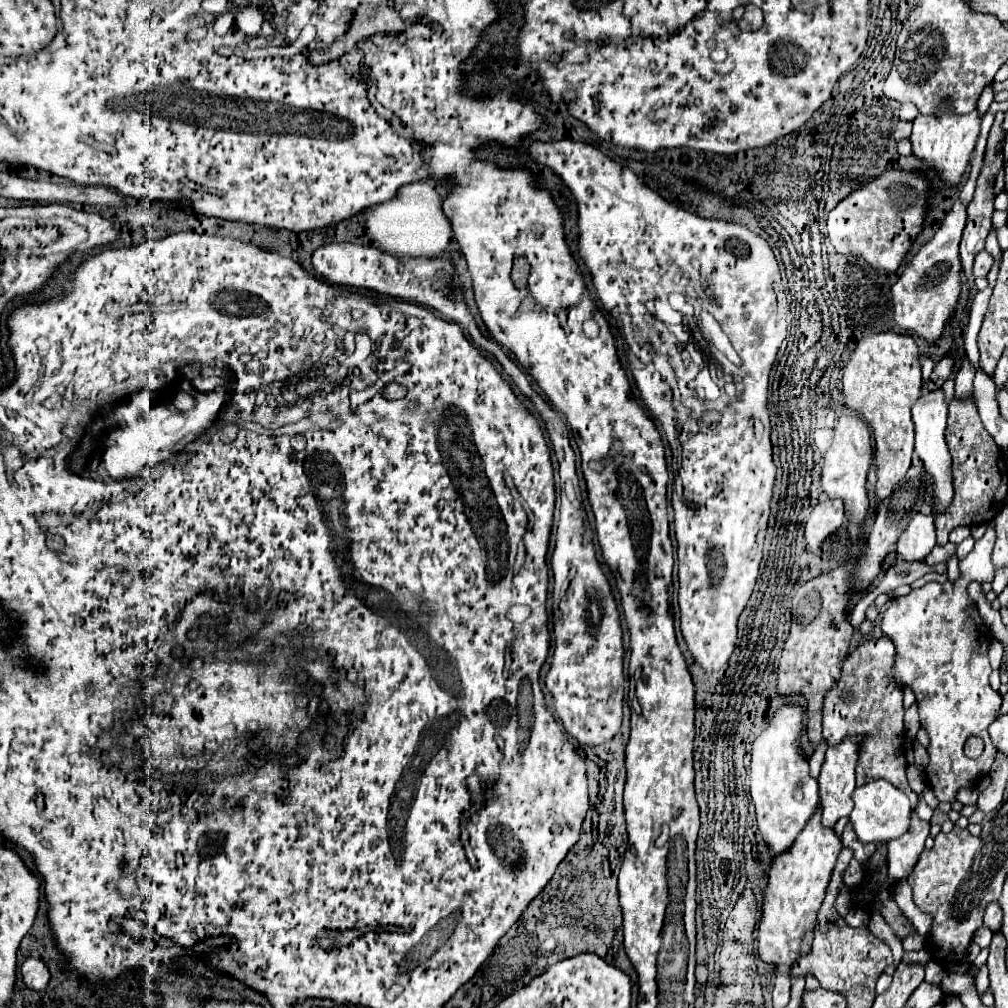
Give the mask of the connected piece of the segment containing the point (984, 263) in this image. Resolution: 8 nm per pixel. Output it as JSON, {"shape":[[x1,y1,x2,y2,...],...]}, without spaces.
{"shape":[[981,250,981,252,975,256,975,266,973,266,975,278,987,276,987,272,991,270,991,266,993,266,993,256,991,256,987,250]]}

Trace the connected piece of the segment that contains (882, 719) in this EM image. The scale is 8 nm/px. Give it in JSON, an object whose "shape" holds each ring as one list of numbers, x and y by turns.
{"shape":[[869,638,861,642,843,662,841,676,823,700,823,738,829,746,841,744,847,736,865,736,859,746,857,786,883,778,909,794,915,808,917,798,911,792,905,768,905,734,903,734,903,690,893,684,895,646,889,638]]}

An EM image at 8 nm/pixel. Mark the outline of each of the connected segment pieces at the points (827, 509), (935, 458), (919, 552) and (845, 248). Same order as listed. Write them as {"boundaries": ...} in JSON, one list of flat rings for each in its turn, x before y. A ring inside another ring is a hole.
{"boundaries":[[[821,498,819,504,813,508,807,526,805,526,805,540,807,548,811,552,817,552,823,544,825,538,833,536,837,528,845,520,845,508,843,500,831,500,831,498]],[[933,390,923,394,913,406,913,422,915,422,915,452,921,458,925,470,933,476,935,488,935,504,943,510,951,504,951,454,945,444,945,422,947,422,947,404,943,390]],[[915,514,895,544,897,558,923,560,935,546,935,524,927,514]],[[887,170,877,180,855,190,829,212,827,230,833,246,841,254,865,258,873,268,895,272,923,228,929,186,917,172]]]}

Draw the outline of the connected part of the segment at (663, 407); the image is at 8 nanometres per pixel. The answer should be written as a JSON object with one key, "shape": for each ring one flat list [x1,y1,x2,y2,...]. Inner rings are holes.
{"shape":[[639,366,643,368,641,374,637,374,635,370,635,382,641,390,641,398,645,402,645,406,649,408,649,412,663,424,667,441,672,451,676,451,677,434,675,426,675,418,677,418,677,412,673,408,673,400,671,400,671,390,669,390,669,384,661,378,661,374,653,368,653,366]]}

